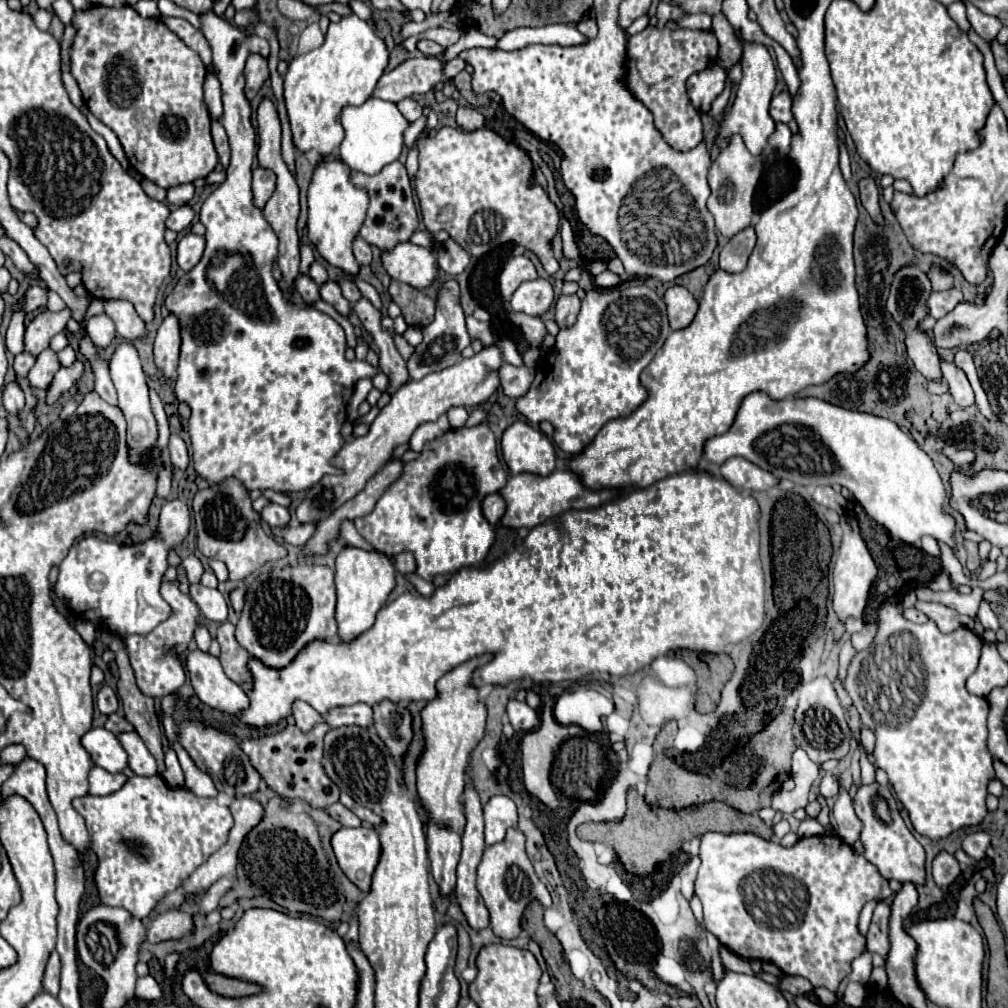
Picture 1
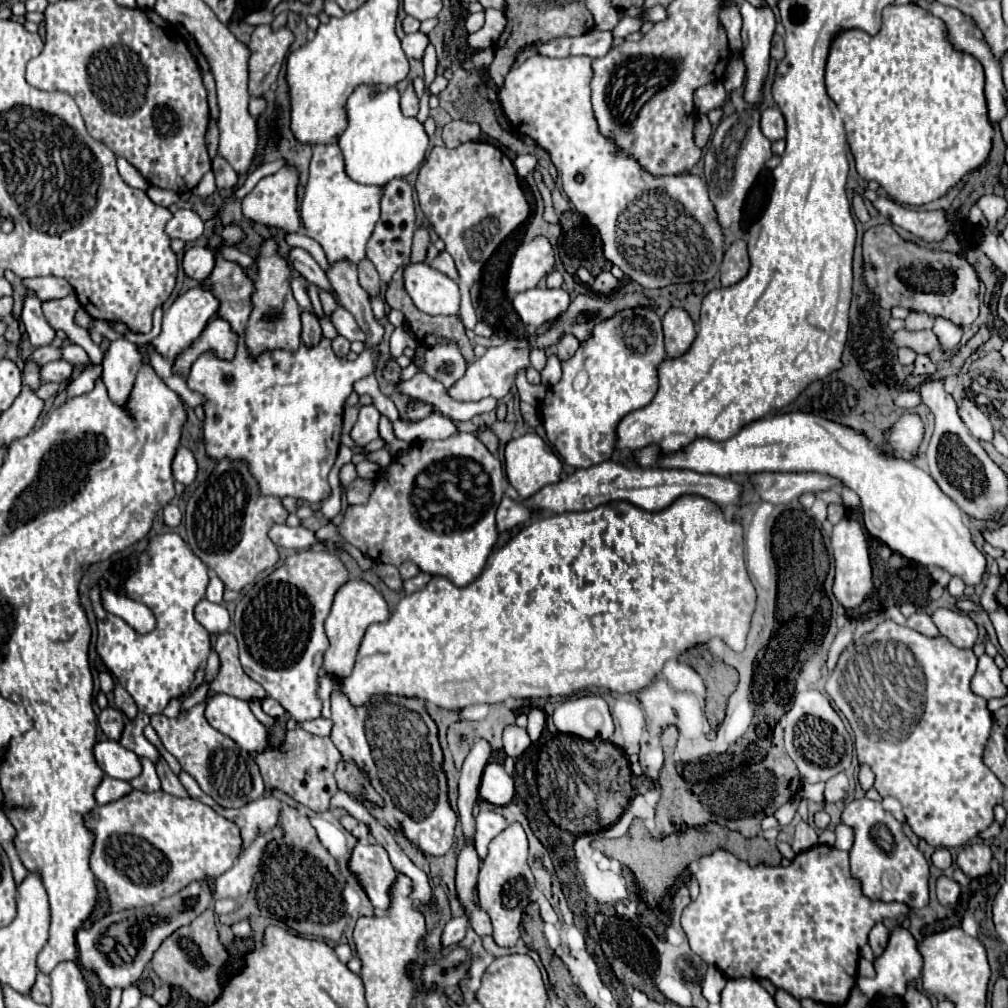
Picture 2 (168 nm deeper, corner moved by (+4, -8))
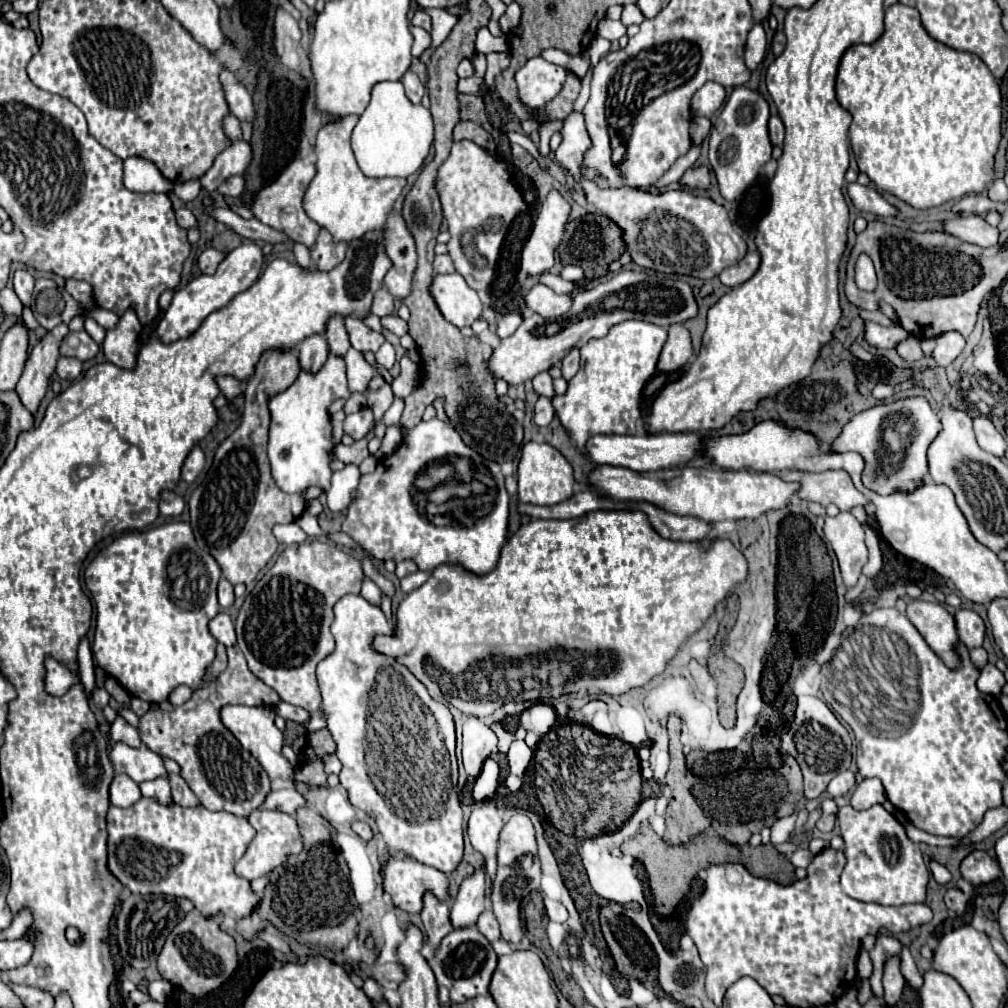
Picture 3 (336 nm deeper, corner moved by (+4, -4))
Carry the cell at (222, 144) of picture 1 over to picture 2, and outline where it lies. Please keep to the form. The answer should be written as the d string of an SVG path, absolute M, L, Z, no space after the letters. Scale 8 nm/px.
M220 155L212 159L212 171L216 177L216 187L218 189L234 189L238 183L238 173L228 165L228 161Z

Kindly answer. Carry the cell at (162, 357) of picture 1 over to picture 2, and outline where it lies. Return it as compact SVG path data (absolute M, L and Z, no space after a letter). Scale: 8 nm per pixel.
M194 287L190 291L186 291L184 295L180 295L172 305L170 309L164 313L164 319L162 319L162 331L160 335L152 341L154 349L164 357L164 359L174 359L178 353L182 353L184 349L188 349L194 339L200 337L200 333L204 331L206 323L216 315L216 309L218 309L218 301L216 297L212 297L210 291L204 291L202 287Z

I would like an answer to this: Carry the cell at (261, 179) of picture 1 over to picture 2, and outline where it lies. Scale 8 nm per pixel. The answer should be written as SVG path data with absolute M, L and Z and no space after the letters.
M282 167L278 173L260 179L258 185L242 201L244 217L248 217L254 223L286 229L288 233L300 231L302 225L296 211L296 187L298 187L298 173L296 169L288 169L288 167Z

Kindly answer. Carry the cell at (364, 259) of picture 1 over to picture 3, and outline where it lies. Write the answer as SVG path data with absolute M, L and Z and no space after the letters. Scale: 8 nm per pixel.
M380 289L380 293L376 293L376 301L372 303L372 313L376 317L386 317L394 313L394 299L386 289Z

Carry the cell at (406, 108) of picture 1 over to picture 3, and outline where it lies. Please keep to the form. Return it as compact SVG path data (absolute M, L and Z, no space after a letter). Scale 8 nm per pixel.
M406 71L406 73L402 75L402 85L404 85L404 89L406 89L406 97L408 97L412 103L420 103L422 95L424 95L424 85L422 85L422 81L416 77L416 73Z

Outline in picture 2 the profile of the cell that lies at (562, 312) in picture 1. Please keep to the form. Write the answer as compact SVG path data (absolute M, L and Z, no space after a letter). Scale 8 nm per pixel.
M564 333L556 345L556 353L560 359L564 357L570 357L574 351L578 349L578 339L572 335L572 333Z

